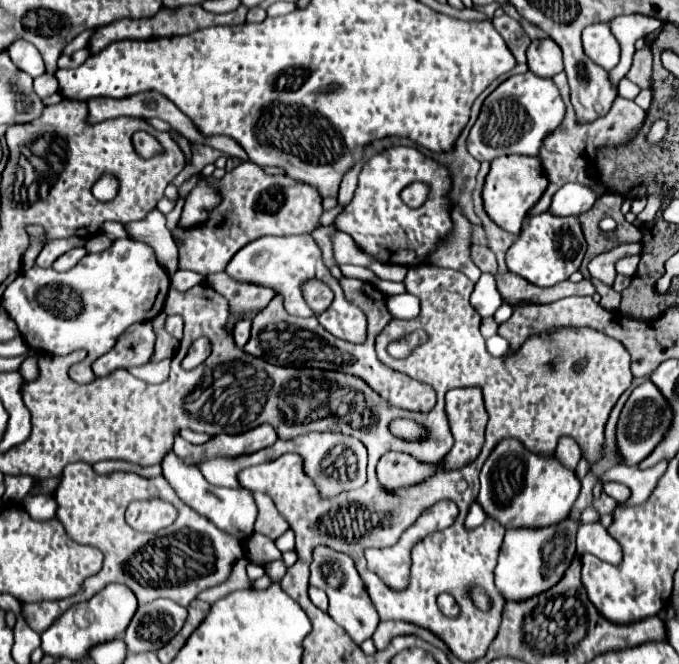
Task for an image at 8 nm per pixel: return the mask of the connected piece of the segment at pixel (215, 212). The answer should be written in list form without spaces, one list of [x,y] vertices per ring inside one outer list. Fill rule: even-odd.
[[[241,162],[223,178],[207,176],[207,186],[219,192],[219,206],[209,210],[203,224],[193,228],[175,228],[171,232],[179,248],[179,270],[191,270],[201,276],[223,272],[229,260],[245,244],[261,236],[313,232],[323,214],[321,196],[315,188],[289,176],[269,176],[255,162]]]

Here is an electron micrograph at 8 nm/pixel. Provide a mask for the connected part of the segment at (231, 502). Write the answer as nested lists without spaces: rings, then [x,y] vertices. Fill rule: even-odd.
[[[173,452],[165,456],[165,462],[161,462],[161,468],[163,468],[163,476],[173,486],[177,496],[187,506],[197,510],[201,516],[205,516],[213,524],[217,524],[223,532],[227,532],[227,534],[231,534],[239,540],[245,540],[253,534],[253,522],[255,522],[255,516],[257,516],[257,508],[255,508],[255,502],[253,502],[253,496],[251,496],[249,490],[245,490],[245,488],[233,490],[233,488],[211,486],[195,466],[187,468]]]

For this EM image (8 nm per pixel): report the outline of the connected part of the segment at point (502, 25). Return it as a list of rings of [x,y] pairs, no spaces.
[[[503,14],[501,18],[493,18],[491,22],[493,22],[495,30],[503,36],[503,40],[505,40],[505,44],[509,46],[511,54],[515,56],[517,64],[525,64],[525,52],[527,52],[531,40],[529,40],[529,36],[525,34],[525,30],[521,28],[521,24],[519,24],[517,20],[509,18],[507,14]]]

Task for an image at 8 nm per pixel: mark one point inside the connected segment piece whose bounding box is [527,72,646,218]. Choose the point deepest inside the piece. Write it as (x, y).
(565, 153)

